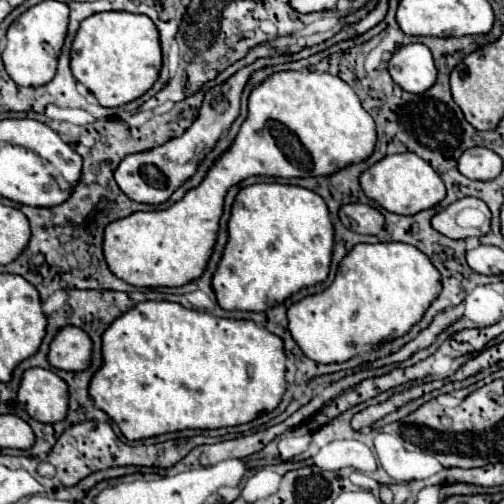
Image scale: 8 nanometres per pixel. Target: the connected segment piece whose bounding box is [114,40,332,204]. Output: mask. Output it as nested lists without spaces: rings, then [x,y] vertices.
[[[330,40],[318,44],[316,48],[304,48],[304,50],[296,52],[296,54],[284,54],[284,56],[272,56],[272,58],[258,58],[256,62],[252,62],[252,64],[240,68],[236,74],[232,74],[224,84],[210,88],[210,90],[206,92],[206,98],[204,98],[204,102],[202,102],[202,110],[198,112],[198,118],[192,122],[192,126],[190,126],[182,136],[172,138],[170,142],[164,142],[162,146],[156,146],[154,150],[146,150],[146,152],[138,152],[138,154],[128,154],[126,158],[122,158],[122,162],[118,164],[118,168],[116,168],[116,172],[114,172],[114,180],[116,180],[116,184],[120,186],[120,190],[122,190],[130,200],[134,200],[134,202],[144,202],[144,204],[160,204],[160,202],[166,202],[168,196],[170,196],[186,178],[190,178],[190,176],[196,172],[196,166],[198,166],[200,160],[206,156],[206,152],[214,148],[214,144],[216,144],[216,140],[220,138],[220,134],[222,134],[226,128],[230,128],[232,122],[238,118],[238,114],[240,114],[240,92],[244,90],[244,86],[246,86],[246,82],[248,82],[248,78],[250,78],[250,74],[252,74],[254,70],[260,70],[260,68],[264,68],[264,66],[272,66],[272,64],[280,64],[280,62],[290,62],[290,60],[308,58],[310,54],[316,54],[316,52],[324,50],[326,46],[332,46],[332,44],[328,44],[328,42],[330,42]]]

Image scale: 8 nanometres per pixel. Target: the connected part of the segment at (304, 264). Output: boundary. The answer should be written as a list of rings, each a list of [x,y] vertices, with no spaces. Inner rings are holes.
[[[260,182],[242,188],[232,204],[228,242],[212,276],[220,308],[262,312],[290,294],[326,280],[334,244],[330,212],[318,194],[302,186]]]

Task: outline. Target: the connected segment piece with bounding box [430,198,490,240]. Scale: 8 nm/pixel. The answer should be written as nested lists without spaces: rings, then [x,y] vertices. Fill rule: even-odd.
[[[462,198],[462,200],[456,200],[452,202],[448,208],[444,208],[442,212],[434,214],[434,218],[430,220],[432,228],[448,238],[454,238],[454,240],[460,240],[460,238],[468,238],[468,236],[484,236],[488,230],[490,230],[490,210],[488,206],[480,200],[480,198]],[[464,208],[476,208],[484,214],[484,224],[482,224],[482,230],[480,228],[464,228],[456,222],[456,216],[464,210]]]

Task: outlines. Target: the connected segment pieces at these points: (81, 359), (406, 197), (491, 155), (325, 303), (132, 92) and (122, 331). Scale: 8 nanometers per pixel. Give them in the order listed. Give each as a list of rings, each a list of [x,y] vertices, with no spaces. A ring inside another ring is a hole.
[[[66,326],[66,330],[58,330],[54,340],[50,342],[48,362],[60,370],[84,370],[90,364],[92,342],[88,334],[82,334],[78,326]]]
[[[412,152],[390,154],[386,158],[382,158],[380,162],[376,162],[374,166],[370,166],[368,170],[364,170],[360,174],[360,182],[362,182],[362,190],[368,198],[378,202],[388,212],[406,214],[406,216],[432,208],[446,196],[446,188],[444,188],[440,174],[434,172],[420,156],[416,156]]]
[[[476,146],[462,152],[458,170],[470,180],[492,180],[502,172],[502,158],[488,148]]]
[[[404,242],[356,244],[342,258],[336,278],[326,290],[306,296],[288,308],[288,330],[310,360],[320,364],[344,362],[356,354],[370,352],[382,342],[404,336],[422,318],[430,302],[440,294],[440,288],[440,272],[418,248]]]
[[[110,10],[80,22],[70,50],[70,70],[102,106],[116,108],[140,98],[156,82],[160,68],[158,30],[148,16]]]
[[[146,300],[146,302],[140,302],[138,306],[134,306],[134,310],[128,310],[126,314],[122,314],[122,318],[118,318],[118,322],[112,322],[110,330],[106,330],[106,334],[102,334],[102,366],[94,374],[94,378],[90,380],[90,398],[94,400],[94,406],[104,410],[114,420],[114,424],[120,428],[120,432],[128,440],[142,440],[142,438],[152,438],[152,436],[158,436],[158,434],[178,432],[178,430],[186,430],[186,428],[204,430],[204,428],[224,428],[224,426],[238,426],[238,424],[252,422],[262,412],[270,412],[278,406],[278,402],[280,402],[280,398],[286,390],[284,372],[286,372],[284,344],[276,334],[268,332],[264,326],[258,326],[252,320],[216,318],[208,312],[188,310],[188,308],[184,308],[176,302]]]

